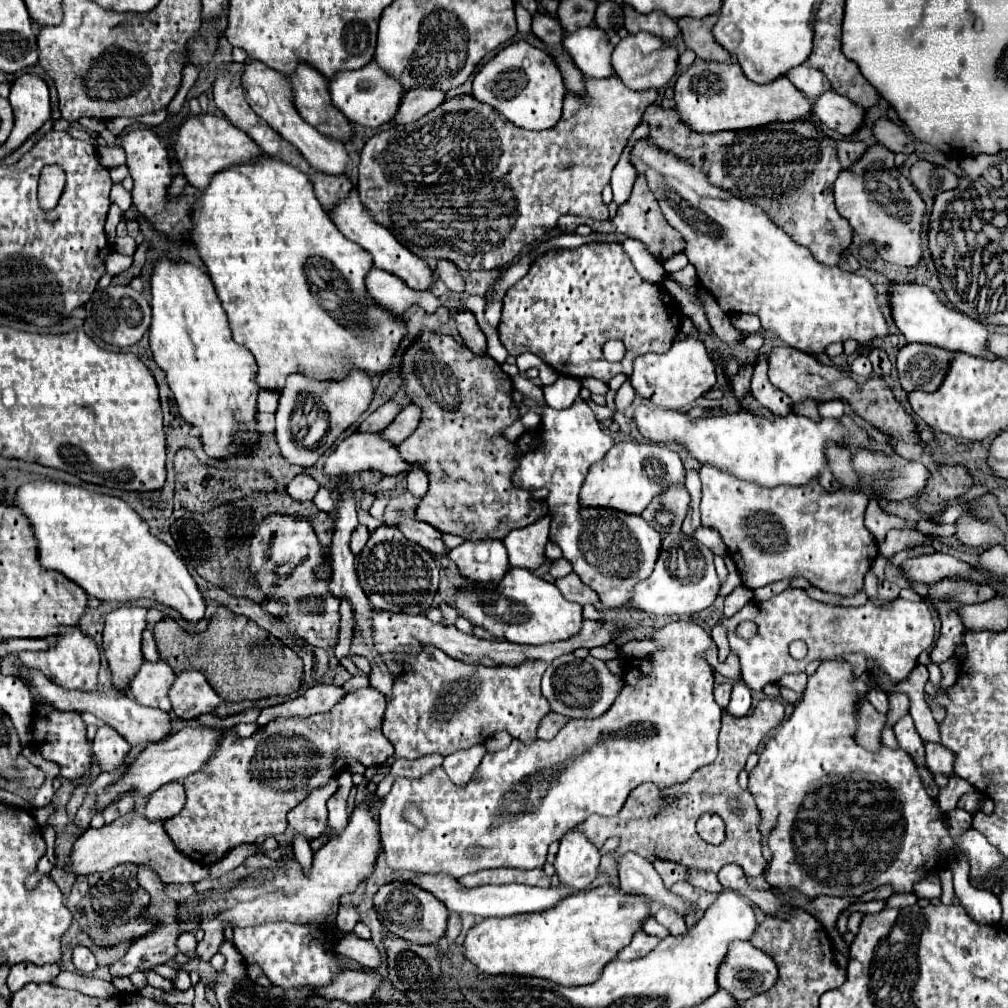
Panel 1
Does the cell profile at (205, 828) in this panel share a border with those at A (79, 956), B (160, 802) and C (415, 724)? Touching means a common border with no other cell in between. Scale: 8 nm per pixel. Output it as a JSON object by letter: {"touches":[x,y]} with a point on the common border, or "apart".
{"A":"apart","B":{"touches":[183,805]},"C":{"touches":[383,733]}}

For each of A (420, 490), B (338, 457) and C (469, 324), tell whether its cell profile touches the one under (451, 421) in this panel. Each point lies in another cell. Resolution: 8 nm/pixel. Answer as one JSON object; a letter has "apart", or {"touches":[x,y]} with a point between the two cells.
{"A":{"touches":[427,478]},"B":{"touches":[403,458]},"C":{"touches":[472,350]}}

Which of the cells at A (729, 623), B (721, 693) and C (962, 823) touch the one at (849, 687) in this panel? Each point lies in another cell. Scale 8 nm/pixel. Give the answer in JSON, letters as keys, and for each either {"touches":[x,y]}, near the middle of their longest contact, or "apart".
{"A":{"touches":[832,659]},"B":"apart","C":{"touches":[949,829]}}

